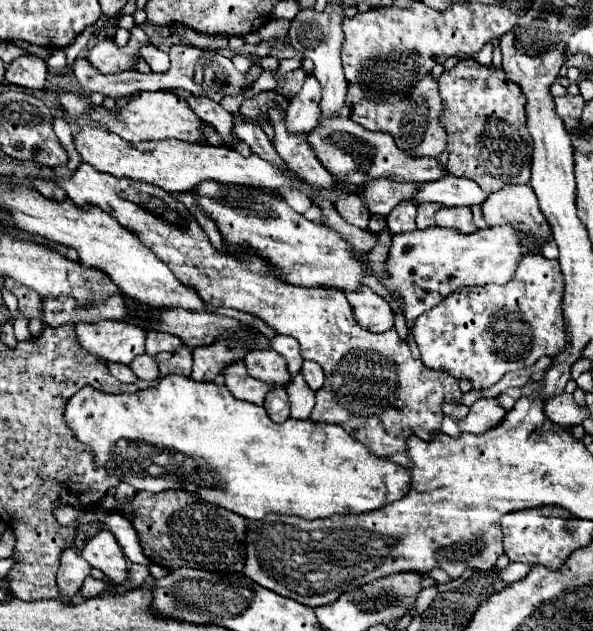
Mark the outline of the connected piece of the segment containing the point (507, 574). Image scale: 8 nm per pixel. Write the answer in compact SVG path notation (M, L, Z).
M509 563L501 573L499 577L505 581L505 583L515 583L515 581L521 581L527 573L529 573L531 565L527 563Z

